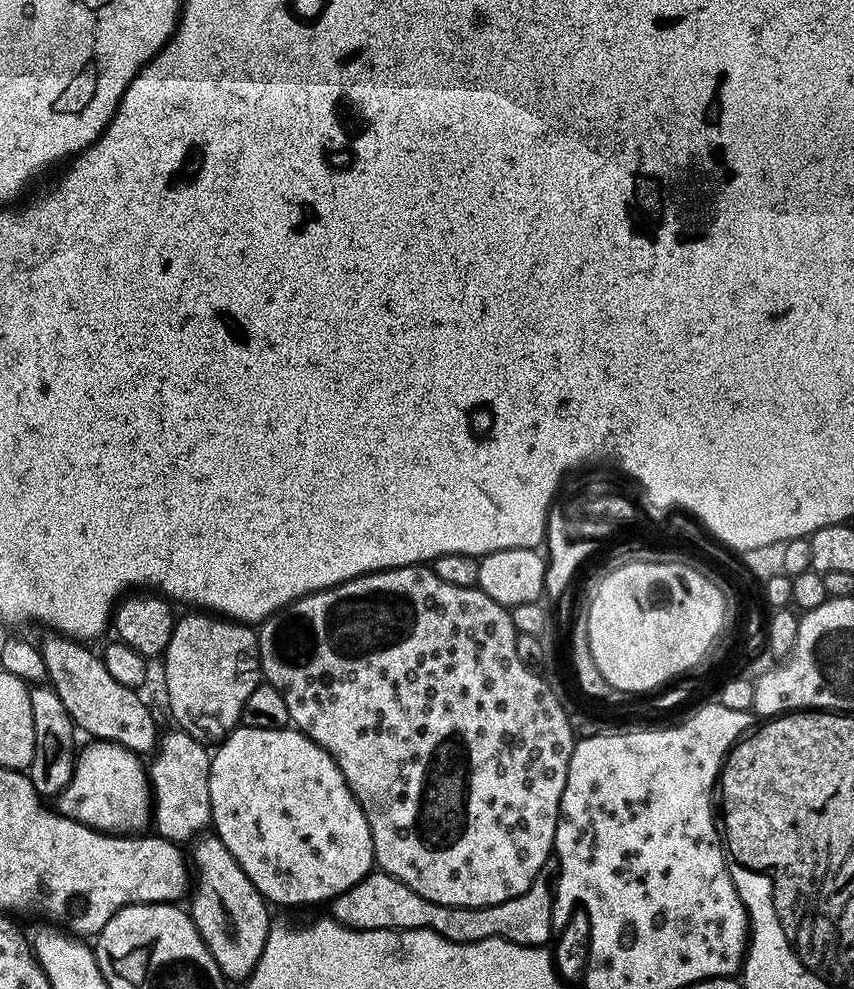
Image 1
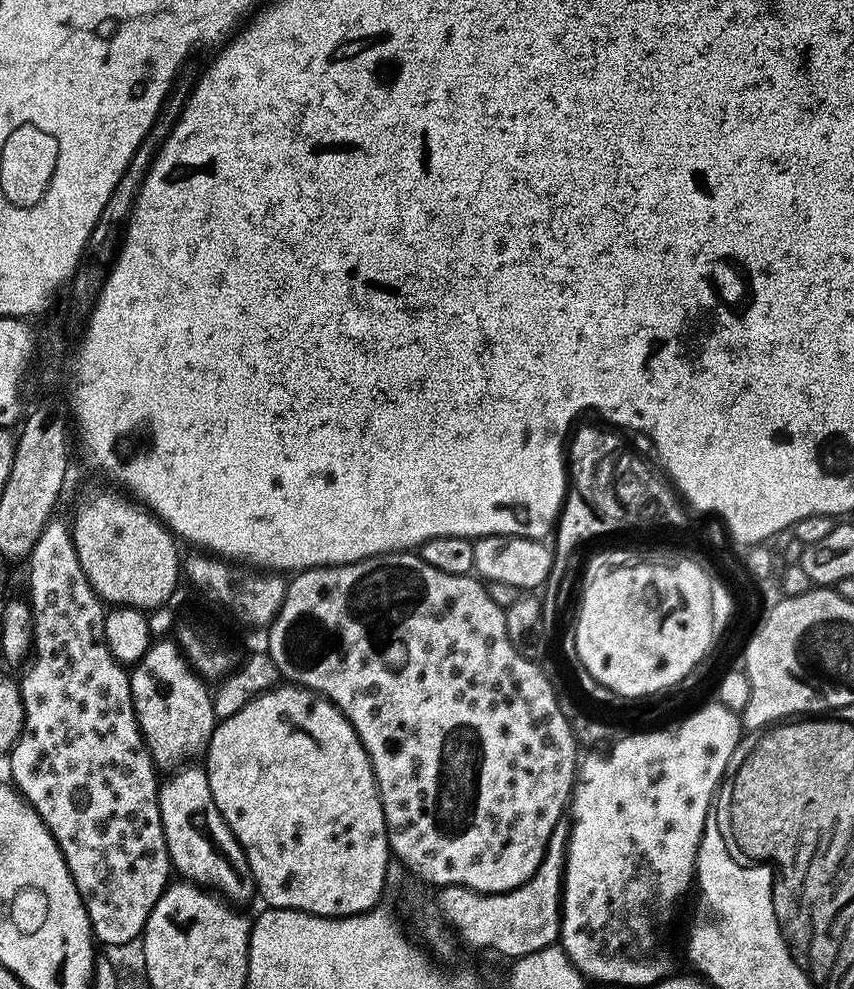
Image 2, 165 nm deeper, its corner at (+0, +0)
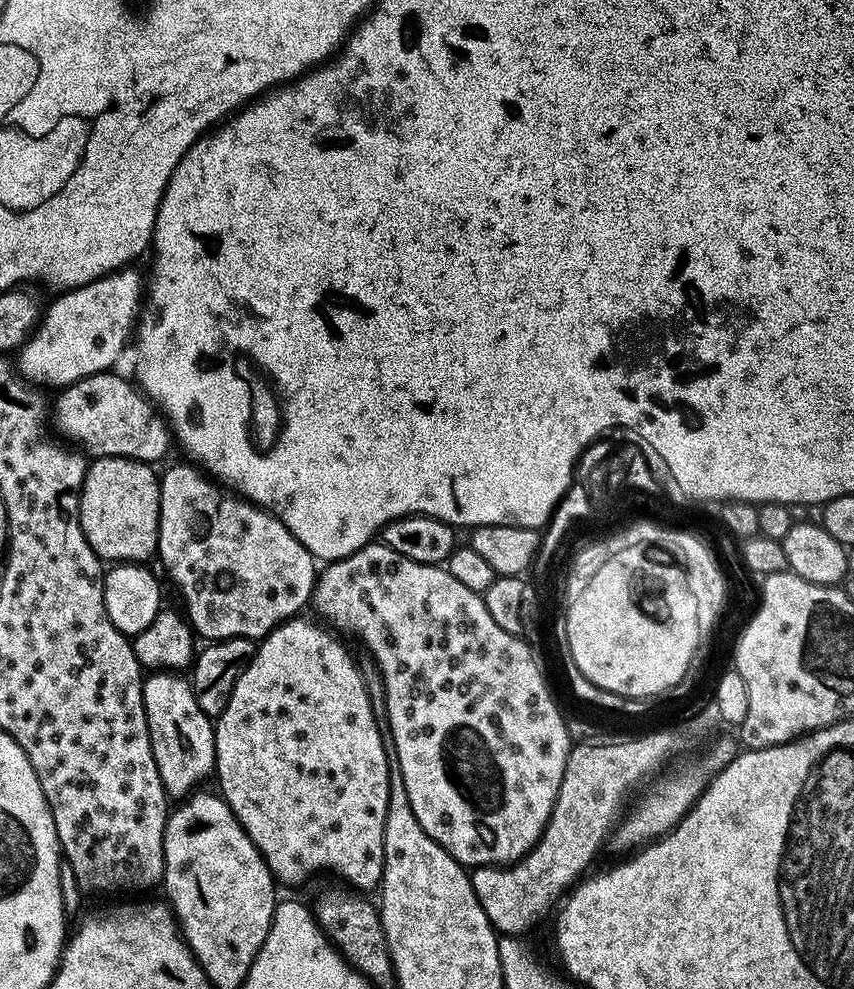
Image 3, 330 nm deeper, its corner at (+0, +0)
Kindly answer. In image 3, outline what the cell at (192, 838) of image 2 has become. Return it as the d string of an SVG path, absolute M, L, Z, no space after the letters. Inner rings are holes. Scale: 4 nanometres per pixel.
M156 670L144 681L144 709L150 742L154 750L154 762L158 766L158 774L164 783L164 791L169 797L183 797L193 790L199 789L207 776L216 771L216 730L213 717L207 716L198 706L196 695L192 692L191 683L180 676L171 676L168 670Z

